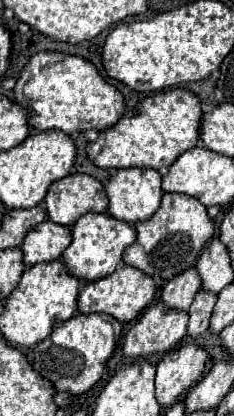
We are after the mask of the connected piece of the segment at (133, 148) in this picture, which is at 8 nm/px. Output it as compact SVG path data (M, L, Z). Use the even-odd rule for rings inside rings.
M168 89L146 97L132 117L122 117L114 127L100 131L96 141L86 145L88 159L102 169L122 167L152 167L164 169L172 165L178 155L192 149L200 135L200 101L186 89Z

